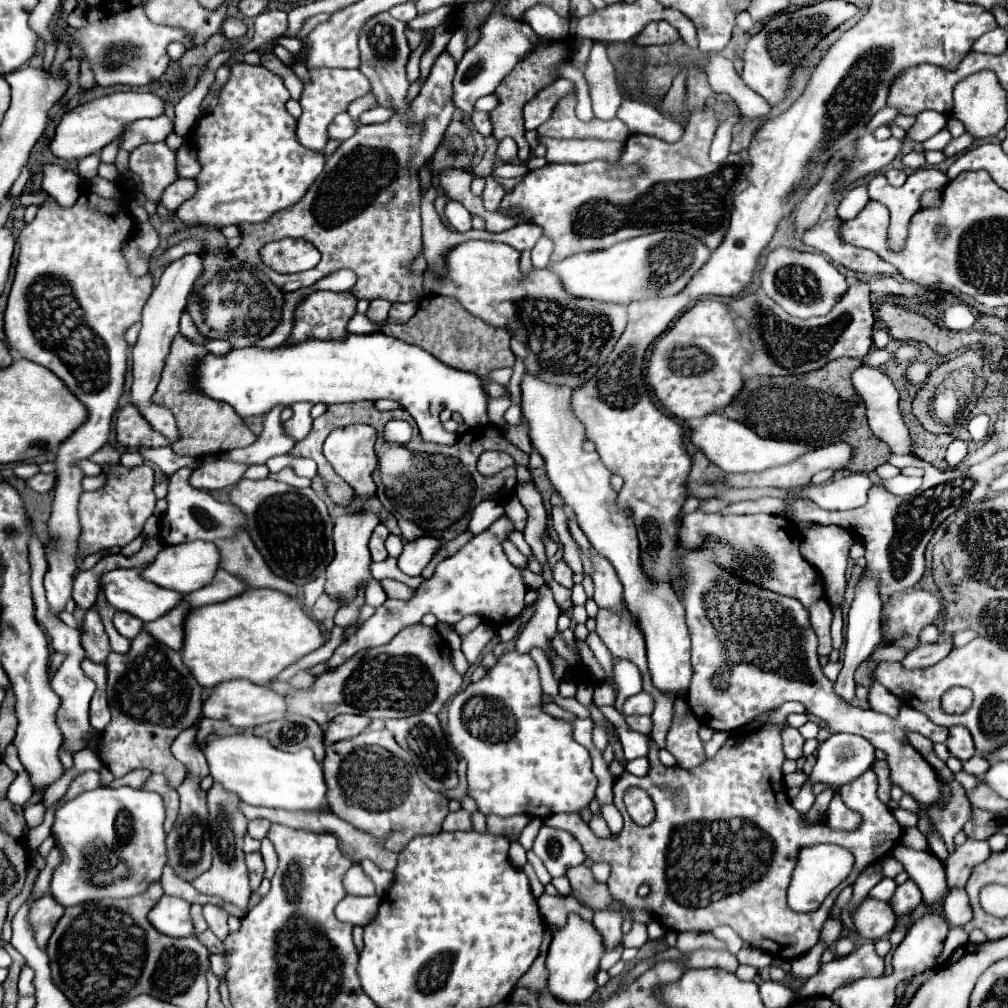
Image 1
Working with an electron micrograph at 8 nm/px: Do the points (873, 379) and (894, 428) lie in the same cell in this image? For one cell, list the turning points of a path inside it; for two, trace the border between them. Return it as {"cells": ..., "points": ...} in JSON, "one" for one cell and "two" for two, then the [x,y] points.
{"cells":"one","points":[[886,403]]}

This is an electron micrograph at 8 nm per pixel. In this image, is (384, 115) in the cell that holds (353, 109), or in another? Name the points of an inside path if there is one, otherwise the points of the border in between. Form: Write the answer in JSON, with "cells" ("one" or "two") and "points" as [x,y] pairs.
{"cells":"two","points":[[359,121],[359,118],[361,117],[361,114],[363,114],[363,112],[367,112],[367,110],[371,110],[372,108],[378,105]]}

